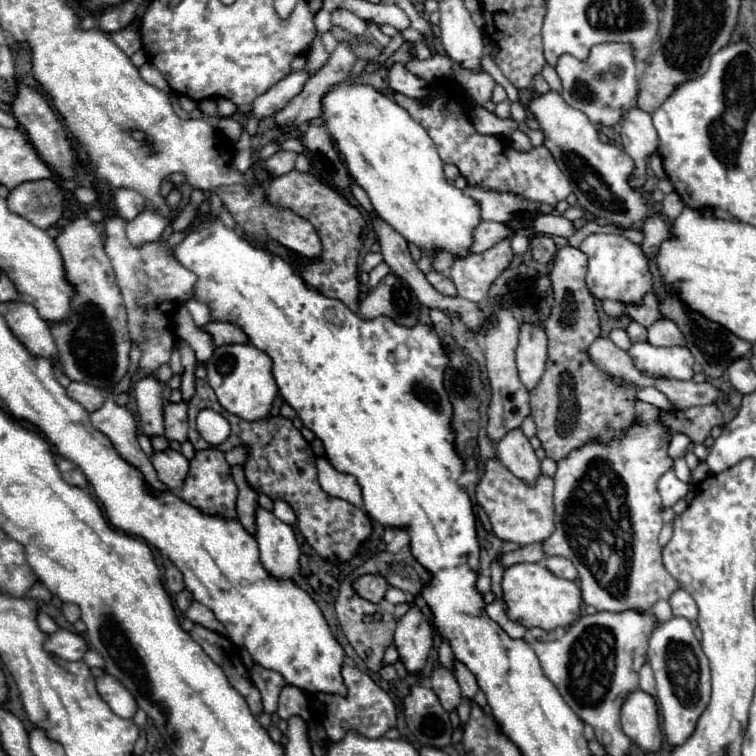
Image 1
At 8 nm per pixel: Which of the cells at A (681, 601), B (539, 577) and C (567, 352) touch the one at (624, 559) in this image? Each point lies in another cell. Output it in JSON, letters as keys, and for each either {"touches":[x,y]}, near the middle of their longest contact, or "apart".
{"A":{"touches":[672,593]},"B":{"touches":[580,592]},"C":{"touches":[606,441]}}

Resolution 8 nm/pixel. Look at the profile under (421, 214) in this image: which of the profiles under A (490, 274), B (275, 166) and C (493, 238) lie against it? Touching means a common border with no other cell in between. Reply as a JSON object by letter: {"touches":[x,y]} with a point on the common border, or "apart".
{"A":{"touches":[463,258]},"B":"apart","C":{"touches":[472,236]}}

